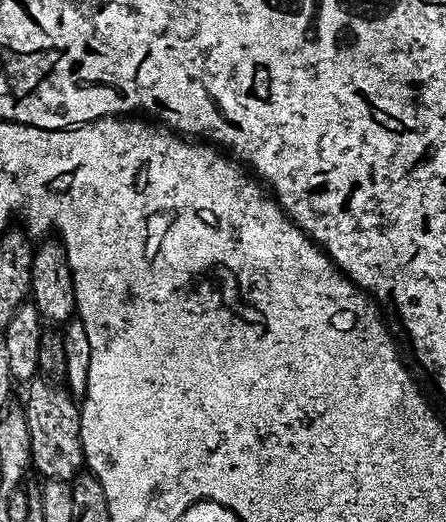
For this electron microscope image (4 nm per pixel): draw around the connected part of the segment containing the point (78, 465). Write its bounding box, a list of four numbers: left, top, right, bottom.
[22,378,85,481]

